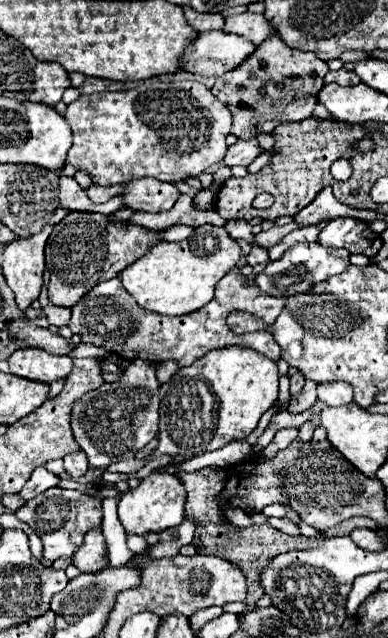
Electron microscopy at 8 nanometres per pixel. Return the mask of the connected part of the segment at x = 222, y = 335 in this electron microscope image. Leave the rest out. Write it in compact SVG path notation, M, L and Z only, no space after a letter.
M234 267L220 279L220 283L216 285L216 297L212 299L212 303L208 303L208 307L194 311L192 315L178 315L178 317L168 317L138 307L132 295L124 289L122 281L114 277L98 283L88 295L84 295L84 299L80 299L72 307L72 317L68 327L72 333L82 337L82 343L102 347L108 353L116 353L118 357L128 361L144 359L150 363L162 363L166 359L172 359L178 365L188 365L212 349L222 349L232 345L250 347L266 355L268 359L278 361L282 351L272 333L258 331L258 333L236 335L228 329L226 319L232 311L238 309L252 313L254 317L262 319L268 327L272 327L284 307L286 307L286 299L276 299L260 291L260 287L254 281L252 283L246 281L246 277L240 273L238 267Z

